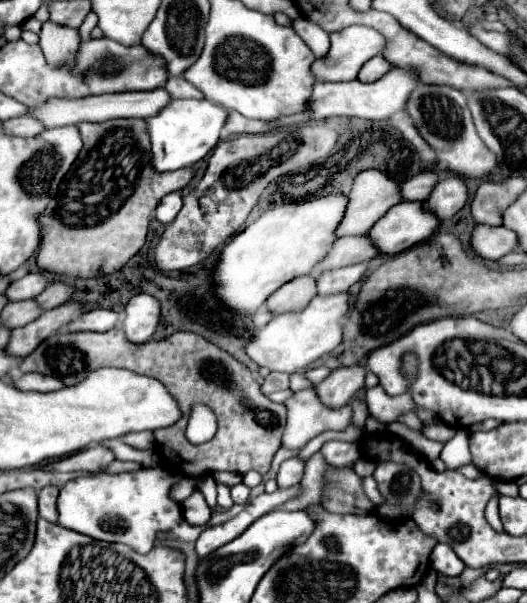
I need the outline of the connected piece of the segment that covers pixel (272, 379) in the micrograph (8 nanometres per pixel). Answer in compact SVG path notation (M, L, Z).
M270 372L262 384L262 394L268 396L276 390L286 390L290 386L290 374L284 374L284 372Z

